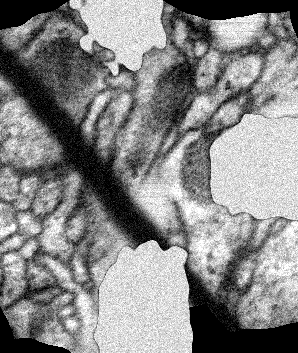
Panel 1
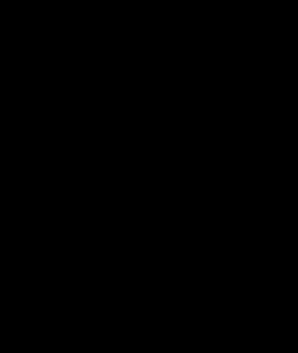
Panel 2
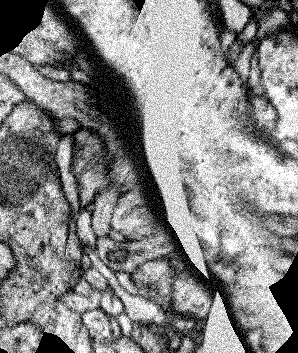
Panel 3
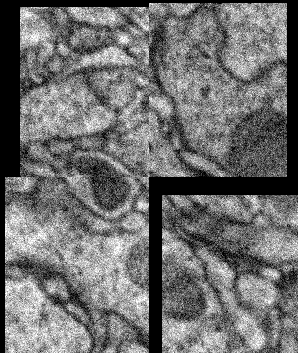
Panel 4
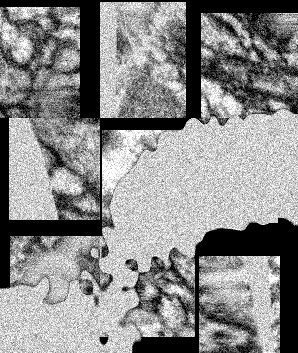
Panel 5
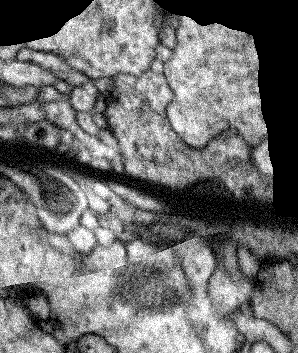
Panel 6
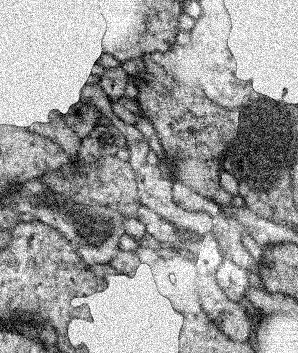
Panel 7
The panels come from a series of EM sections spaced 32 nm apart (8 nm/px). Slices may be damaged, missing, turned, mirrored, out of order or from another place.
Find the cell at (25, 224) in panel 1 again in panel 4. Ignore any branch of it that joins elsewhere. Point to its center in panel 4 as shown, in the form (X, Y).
(141, 50)

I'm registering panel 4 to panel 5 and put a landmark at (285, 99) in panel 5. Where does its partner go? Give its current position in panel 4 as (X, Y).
(277, 265)

